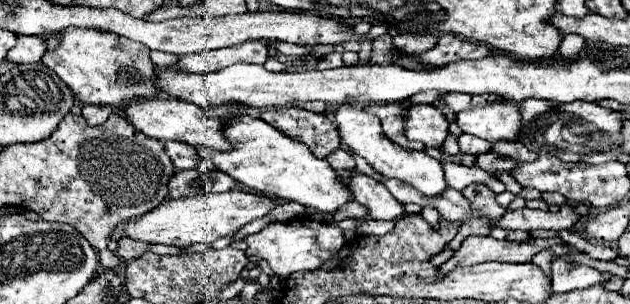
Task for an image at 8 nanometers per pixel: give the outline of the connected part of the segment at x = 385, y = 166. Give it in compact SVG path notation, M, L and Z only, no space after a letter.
M343 103L337 107L335 111L335 123L337 123L337 131L341 141L355 153L361 155L377 173L381 173L387 179L399 179L405 183L411 183L417 191L425 193L425 195L439 195L447 183L443 177L443 165L433 159L431 155L427 155L425 151L413 151L413 149L405 149L393 141L387 139L387 135L381 129L381 121L377 115L365 113L361 105L355 103Z

